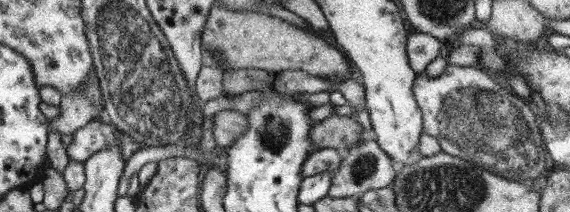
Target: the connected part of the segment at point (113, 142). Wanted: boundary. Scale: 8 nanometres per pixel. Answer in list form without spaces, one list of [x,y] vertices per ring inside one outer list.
[[[91,120],[73,134],[73,142],[66,147],[69,161],[84,164],[98,150],[122,146],[123,134],[125,133],[121,133],[111,122],[101,123],[101,120]]]

